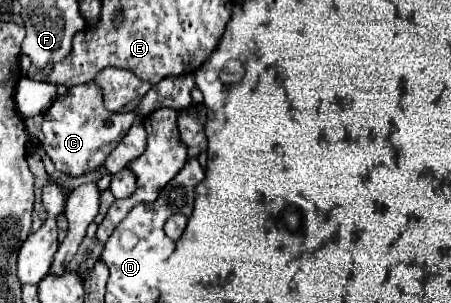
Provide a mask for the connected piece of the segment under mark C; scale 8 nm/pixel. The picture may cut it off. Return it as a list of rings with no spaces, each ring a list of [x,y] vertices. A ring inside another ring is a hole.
[[[94,80],[86,84],[70,86],[68,92],[64,96],[58,96],[54,104],[44,112],[42,146],[58,172],[72,178],[80,178],[88,172],[102,168],[106,156],[118,146],[120,138],[124,138],[128,126],[132,126],[134,120],[142,120],[142,118],[136,116],[134,112],[114,114],[106,110],[102,104],[100,86]]]

